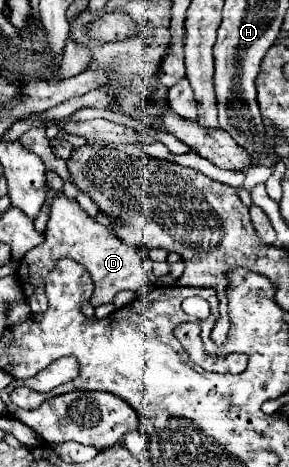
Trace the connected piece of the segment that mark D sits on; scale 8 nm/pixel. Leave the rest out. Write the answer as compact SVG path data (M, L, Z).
M49 185L47 189L47 203L49 203L49 221L45 229L45 241L37 247L25 253L25 257L19 263L19 285L25 293L25 299L31 307L31 313L43 313L47 309L47 295L43 279L47 273L55 267L55 263L63 257L71 257L79 261L89 273L95 283L95 293L91 295L91 305L103 305L111 303L115 293L127 289L127 291L139 291L147 285L151 285L145 269L141 267L141 257L135 247L125 245L121 239L117 239L105 225L91 219L75 199L67 199L63 193L57 193Z

